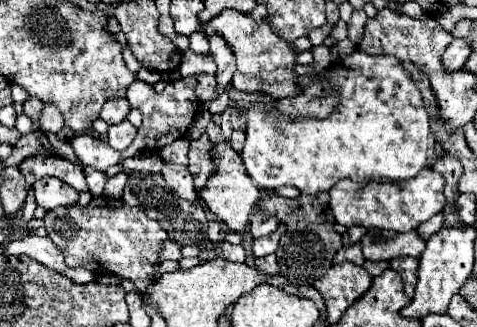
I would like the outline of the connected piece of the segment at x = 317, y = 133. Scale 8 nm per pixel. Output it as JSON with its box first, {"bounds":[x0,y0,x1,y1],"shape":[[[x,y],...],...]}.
{"bounds":[242,55,430,195],"shape":[[[368,55],[368,87],[350,81],[350,71],[340,73],[338,83],[338,105],[334,111],[322,121],[288,121],[274,119],[266,115],[262,105],[250,109],[246,113],[246,147],[242,151],[242,161],[246,173],[260,189],[274,189],[280,185],[294,185],[302,193],[318,195],[320,191],[328,191],[340,179],[352,179],[356,183],[370,181],[406,181],[418,175],[426,167],[426,149],[428,149],[428,133],[430,119],[424,109],[420,91],[416,89],[412,77],[402,69],[400,61],[390,55]]]}

